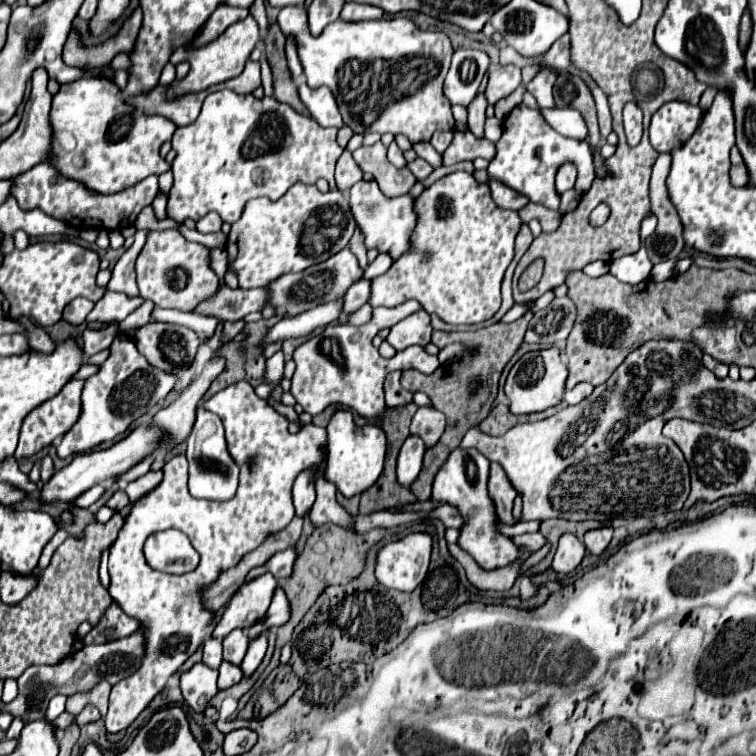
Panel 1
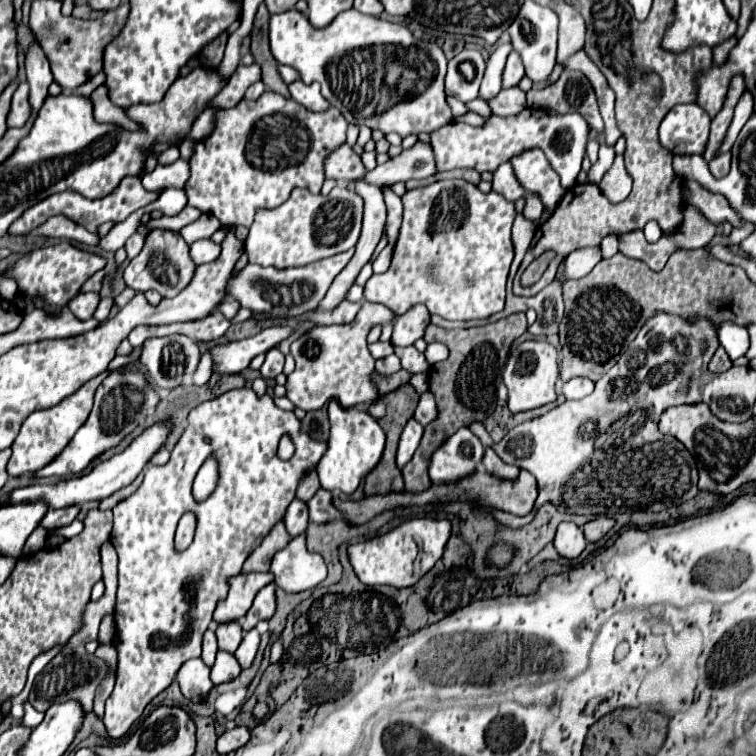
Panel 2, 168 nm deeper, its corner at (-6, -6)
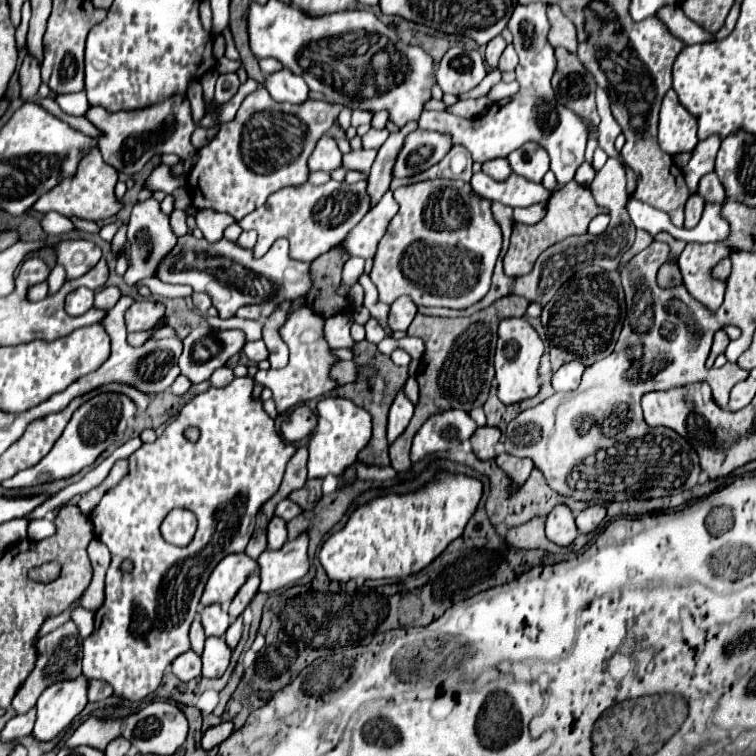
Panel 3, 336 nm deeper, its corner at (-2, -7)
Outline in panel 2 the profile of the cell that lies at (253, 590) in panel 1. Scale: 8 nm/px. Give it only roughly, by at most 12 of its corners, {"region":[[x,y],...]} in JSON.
{"region":[[239,572],[213,620],[243,618],[271,572]]}

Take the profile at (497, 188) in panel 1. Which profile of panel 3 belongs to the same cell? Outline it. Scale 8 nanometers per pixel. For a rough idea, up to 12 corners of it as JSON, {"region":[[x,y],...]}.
{"region":[[505,159],[483,163],[483,173],[495,181],[507,181],[511,167]]}

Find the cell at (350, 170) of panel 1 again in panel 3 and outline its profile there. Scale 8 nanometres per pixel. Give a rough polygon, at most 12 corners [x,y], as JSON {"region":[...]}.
{"region":[[329,135],[319,139],[311,153],[311,171],[335,171],[343,153]]}

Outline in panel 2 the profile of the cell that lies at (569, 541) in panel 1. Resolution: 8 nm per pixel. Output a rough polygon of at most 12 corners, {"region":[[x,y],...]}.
{"region":[[573,522],[557,526],[553,546],[563,558],[577,558],[587,540]]}

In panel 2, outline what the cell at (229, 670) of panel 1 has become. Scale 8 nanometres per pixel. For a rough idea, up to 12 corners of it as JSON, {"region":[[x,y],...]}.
{"region":[[219,650],[211,682],[223,684],[241,672],[233,654]]}

